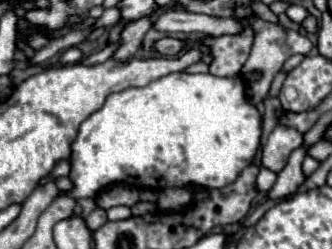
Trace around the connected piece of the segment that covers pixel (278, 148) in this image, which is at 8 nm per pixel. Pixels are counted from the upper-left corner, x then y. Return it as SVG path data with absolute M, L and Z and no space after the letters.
M278 124L262 146L262 166L280 172L292 150L302 146L302 134L290 126Z

